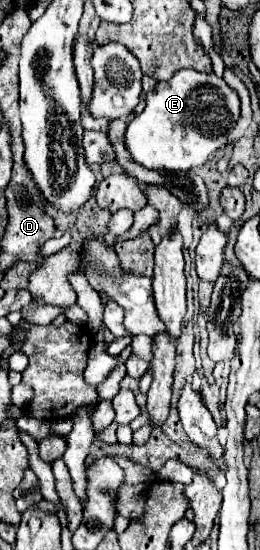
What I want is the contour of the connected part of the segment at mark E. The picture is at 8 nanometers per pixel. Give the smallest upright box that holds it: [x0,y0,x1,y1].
[125,70,239,170]

